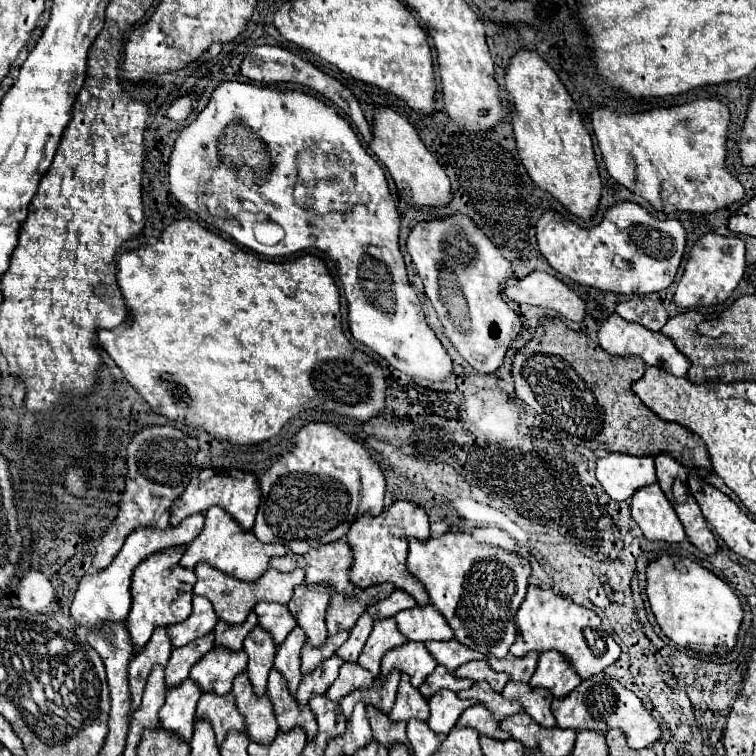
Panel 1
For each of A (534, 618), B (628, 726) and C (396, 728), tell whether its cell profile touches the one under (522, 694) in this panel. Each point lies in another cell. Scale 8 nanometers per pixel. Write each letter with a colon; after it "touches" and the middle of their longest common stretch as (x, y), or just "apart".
A: apart
B: touches (552, 712)
C: apart

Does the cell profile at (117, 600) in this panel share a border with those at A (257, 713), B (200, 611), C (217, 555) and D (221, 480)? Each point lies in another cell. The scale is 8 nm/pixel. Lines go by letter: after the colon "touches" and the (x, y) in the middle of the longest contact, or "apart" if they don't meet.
A: apart
B: apart
C: touches (199, 532)
D: touches (186, 517)

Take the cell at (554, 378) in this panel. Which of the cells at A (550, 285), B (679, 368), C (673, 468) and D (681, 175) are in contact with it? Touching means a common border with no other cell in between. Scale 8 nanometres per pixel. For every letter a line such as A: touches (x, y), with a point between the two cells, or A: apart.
A: touches (561, 317)
B: touches (622, 355)
C: touches (673, 457)
D: apart

